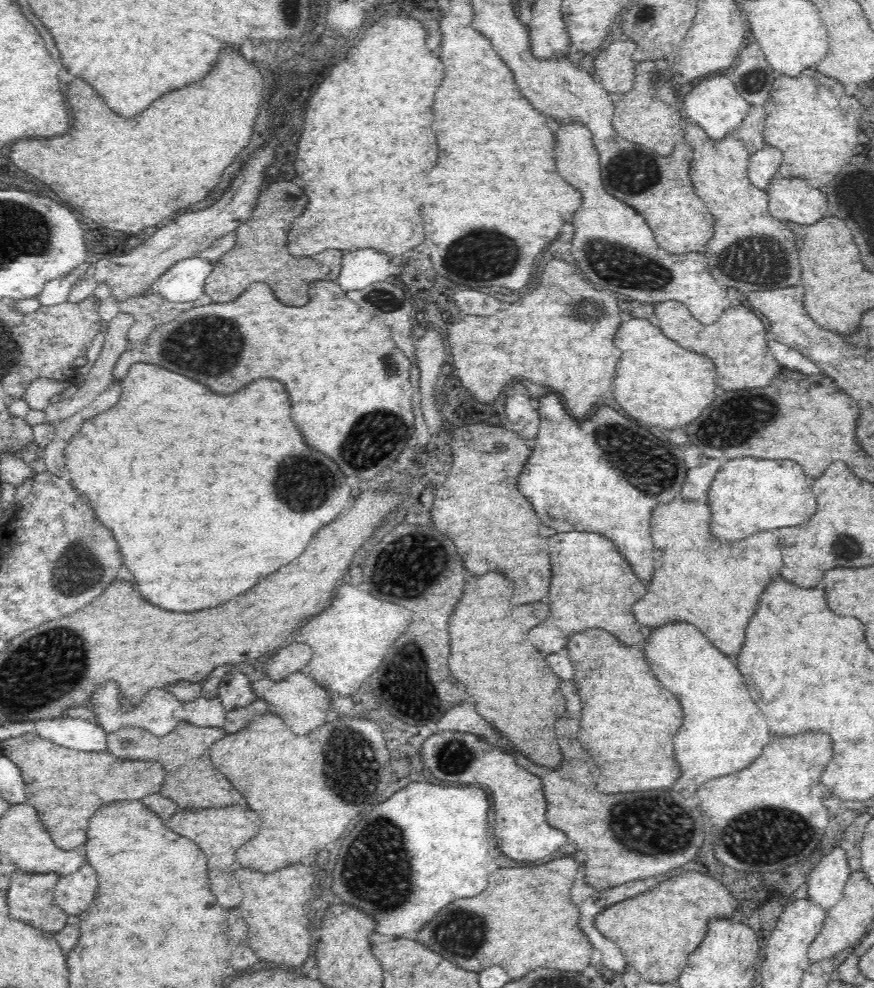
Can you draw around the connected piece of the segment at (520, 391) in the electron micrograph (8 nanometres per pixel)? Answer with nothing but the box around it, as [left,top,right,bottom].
[506,384,541,438]

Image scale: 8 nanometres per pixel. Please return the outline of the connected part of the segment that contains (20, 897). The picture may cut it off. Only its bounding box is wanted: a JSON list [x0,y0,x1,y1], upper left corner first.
[7,870,67,933]

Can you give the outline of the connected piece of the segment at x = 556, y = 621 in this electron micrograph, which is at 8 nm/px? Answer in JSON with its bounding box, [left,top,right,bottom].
[528,532,648,652]

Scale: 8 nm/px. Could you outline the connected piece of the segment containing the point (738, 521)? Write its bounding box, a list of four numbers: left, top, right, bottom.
[706,460,816,541]

